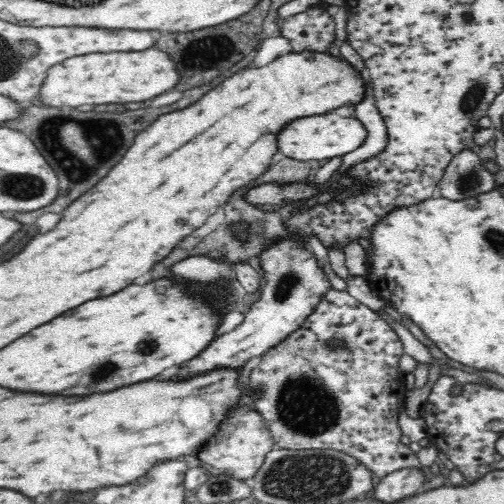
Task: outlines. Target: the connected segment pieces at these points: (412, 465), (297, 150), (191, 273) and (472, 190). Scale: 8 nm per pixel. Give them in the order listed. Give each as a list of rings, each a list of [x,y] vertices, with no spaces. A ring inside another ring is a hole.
[[[328,288],[326,294],[318,300],[306,324],[290,334],[280,346],[270,350],[262,358],[264,364],[254,368],[250,374],[250,384],[254,388],[264,388],[264,398],[254,400],[254,404],[258,406],[258,412],[272,432],[274,450],[336,450],[352,456],[358,464],[362,464],[370,474],[378,478],[388,478],[390,474],[402,470],[422,470],[416,452],[402,444],[404,430],[400,430],[398,424],[398,404],[404,408],[404,396],[408,392],[408,372],[400,370],[402,354],[406,354],[406,350],[398,332],[378,312],[356,300],[350,292]],[[330,338],[342,338],[346,342],[346,350],[328,350],[326,340]]]
[[[334,112],[324,114],[324,116],[310,116],[306,120],[298,120],[290,126],[286,126],[286,130],[282,130],[282,136],[278,138],[278,146],[280,152],[286,154],[288,158],[296,158],[296,160],[330,160],[336,156],[344,156],[352,150],[356,150],[358,146],[364,144],[366,140],[366,126],[362,126],[362,122],[358,122],[356,118],[344,118],[338,116]]]
[[[190,256],[190,258],[174,264],[174,266],[170,268],[170,272],[172,272],[176,278],[184,278],[184,280],[190,280],[190,282],[216,282],[216,280],[220,280],[220,278],[230,276],[230,270],[232,270],[230,266],[234,266],[234,264],[216,262],[216,260],[210,260],[210,258],[206,258],[206,256]]]
[[[468,148],[448,164],[438,186],[438,196],[446,198],[448,202],[462,202],[488,194],[496,188],[496,178],[484,166],[484,160],[480,160],[480,156]]]

